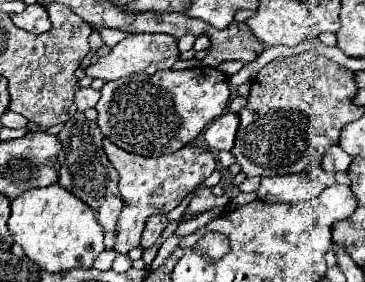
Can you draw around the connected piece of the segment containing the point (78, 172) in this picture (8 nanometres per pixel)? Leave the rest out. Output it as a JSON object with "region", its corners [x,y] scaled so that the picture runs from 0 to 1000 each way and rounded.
{"region":[[[205,401],[156,479],[173,528],[156,557],[162,578],[162,656],[195,677],[205,699],[233,713],[266,770],[266,791],[282,805],[282,833],[293,833],[293,883],[310,883],[315,862],[315,805],[321,770],[337,741],[337,713],[321,670],[326,628],[315,613],[315,592],[299,578],[288,535],[282,535],[282,479],[266,450],[266,436],[244,429],[227,401]]]}

